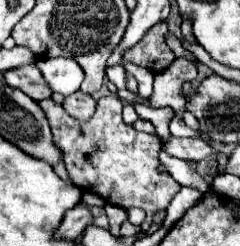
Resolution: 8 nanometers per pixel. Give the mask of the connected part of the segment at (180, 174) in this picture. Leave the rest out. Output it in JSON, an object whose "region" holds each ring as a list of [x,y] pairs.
{"region":[[[160,153],[160,161],[162,161],[162,165],[168,169],[168,173],[180,183],[180,185],[196,185],[202,193],[206,193],[206,189],[208,189],[208,183],[196,173],[190,173],[190,167],[186,165],[186,161],[182,161],[182,159],[176,159],[176,157],[168,157],[168,153]]]}

